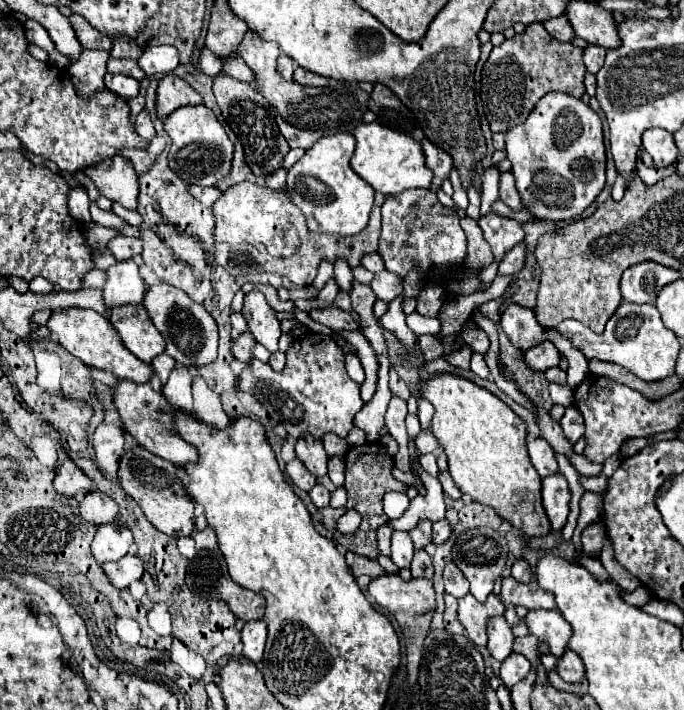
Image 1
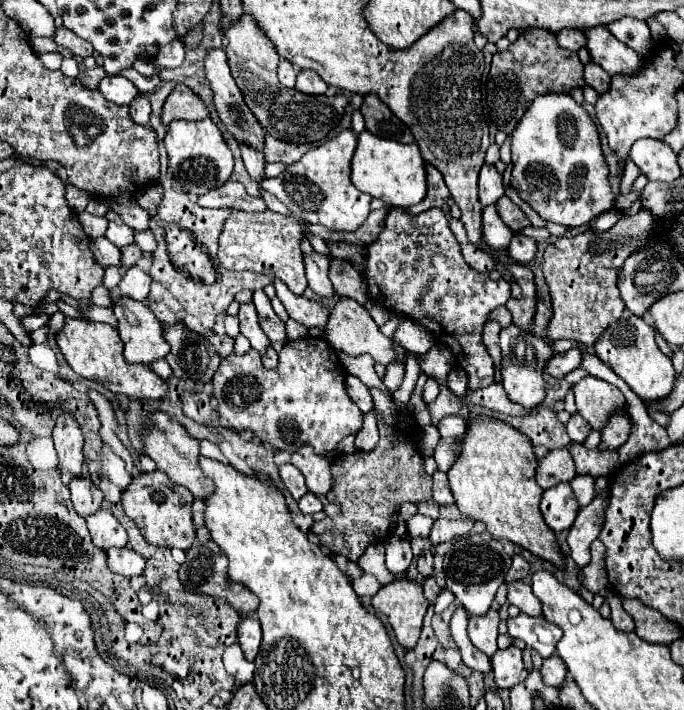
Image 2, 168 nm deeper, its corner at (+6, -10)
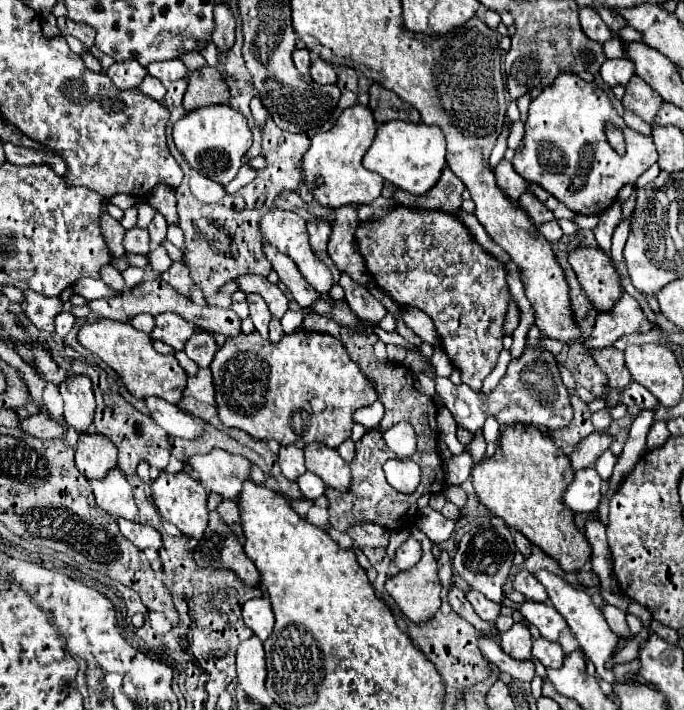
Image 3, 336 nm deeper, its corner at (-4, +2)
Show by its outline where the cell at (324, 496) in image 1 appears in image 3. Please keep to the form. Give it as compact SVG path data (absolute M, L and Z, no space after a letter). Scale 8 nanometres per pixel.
M304 472L302 476L298 476L296 482L298 482L304 498L308 498L308 500L320 498L320 496L324 494L324 488L326 488L324 482L322 482L318 476L314 476L312 472Z

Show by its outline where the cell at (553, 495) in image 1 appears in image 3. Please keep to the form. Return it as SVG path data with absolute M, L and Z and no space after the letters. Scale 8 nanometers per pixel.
M594 468L578 470L564 494L564 504L572 512L594 512L602 498L602 478Z

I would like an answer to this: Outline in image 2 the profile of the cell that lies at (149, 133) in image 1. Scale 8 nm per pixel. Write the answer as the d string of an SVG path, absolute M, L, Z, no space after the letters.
M136 96L130 104L130 116L136 124L140 126L148 126L148 118L150 118L150 102L146 96Z

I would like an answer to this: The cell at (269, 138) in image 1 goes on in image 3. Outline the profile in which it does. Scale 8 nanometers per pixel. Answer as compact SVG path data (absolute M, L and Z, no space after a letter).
M226 2L216 4L214 8L214 18L216 18L216 30L214 30L214 44L218 46L218 50L224 54L226 50L230 50L230 46L234 44L234 32L236 32L236 18L232 16L230 8Z

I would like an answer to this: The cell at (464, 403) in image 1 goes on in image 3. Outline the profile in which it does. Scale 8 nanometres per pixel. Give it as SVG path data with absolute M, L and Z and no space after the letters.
M526 426L504 428L498 458L482 460L472 470L472 484L478 500L486 508L494 510L510 528L522 532L526 538L530 538L532 544L536 544L550 558L554 558L564 572L578 572L590 560L590 542L586 540L584 532L576 528L574 512L562 506L562 492L566 492L572 478L574 478L574 470L570 468L570 458L554 444L550 436L544 436L538 428L526 428Z

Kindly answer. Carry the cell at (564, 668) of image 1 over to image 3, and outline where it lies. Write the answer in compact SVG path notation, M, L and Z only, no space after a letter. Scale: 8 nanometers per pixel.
M536 638L532 644L532 656L540 660L546 668L560 668L564 662L564 652L558 642L548 642L544 638Z

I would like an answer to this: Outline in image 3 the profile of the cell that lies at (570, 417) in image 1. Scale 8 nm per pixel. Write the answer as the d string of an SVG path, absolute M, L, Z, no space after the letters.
M600 410L600 412L594 412L594 414L592 414L592 424L594 424L594 428L596 428L598 432L606 430L606 428L610 426L610 422L612 422L610 410Z

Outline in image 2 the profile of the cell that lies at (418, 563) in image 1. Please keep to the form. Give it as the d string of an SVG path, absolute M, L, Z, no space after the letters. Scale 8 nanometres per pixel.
M428 576L428 578L424 578L424 580L420 582L420 586L424 588L424 596L426 596L430 602L434 602L434 600L436 600L436 594L440 592L440 586L436 584L436 578L434 578L434 576Z

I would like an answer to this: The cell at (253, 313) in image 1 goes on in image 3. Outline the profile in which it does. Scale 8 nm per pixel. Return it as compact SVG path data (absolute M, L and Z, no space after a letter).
M246 294L246 302L250 306L250 318L254 322L254 328L268 338L268 322L270 322L270 310L268 304L260 294Z

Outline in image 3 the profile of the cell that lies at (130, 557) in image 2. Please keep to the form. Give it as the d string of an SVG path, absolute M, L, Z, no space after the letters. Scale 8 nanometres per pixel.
M118 520L118 526L120 526L120 532L140 550L150 548L150 546L158 550L162 544L160 534L146 524L138 524L138 522L130 522L130 520Z

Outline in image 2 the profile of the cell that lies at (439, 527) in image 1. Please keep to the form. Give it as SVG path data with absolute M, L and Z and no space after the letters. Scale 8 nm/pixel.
M438 518L432 526L432 532L430 532L432 548L442 544L442 542L448 542L460 534L470 532L472 526L474 526L474 520L440 520Z

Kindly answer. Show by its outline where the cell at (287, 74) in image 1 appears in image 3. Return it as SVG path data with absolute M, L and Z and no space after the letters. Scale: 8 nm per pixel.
M298 48L298 50L292 54L292 60L294 60L298 72L308 74L308 70L310 70L310 52L308 52L306 48L302 48L302 50Z

